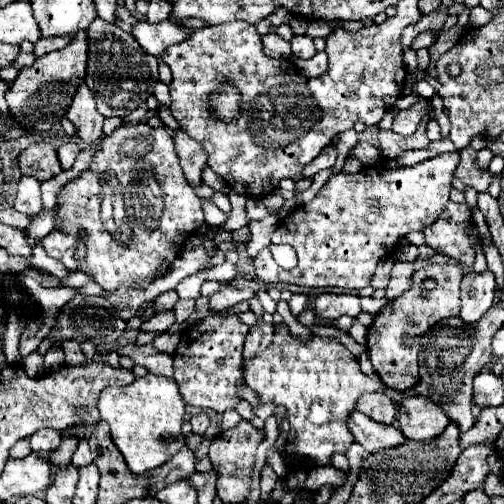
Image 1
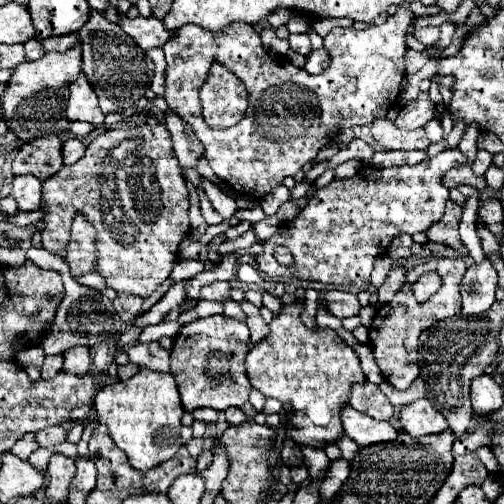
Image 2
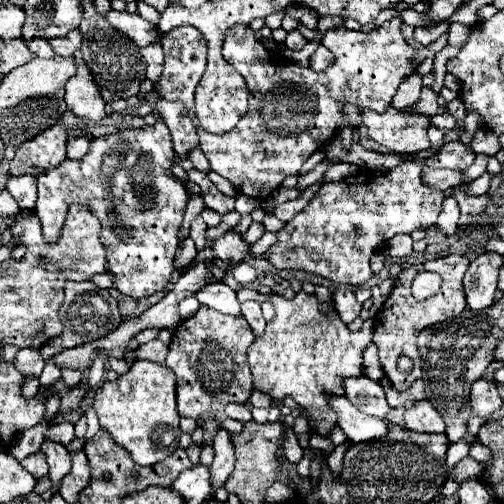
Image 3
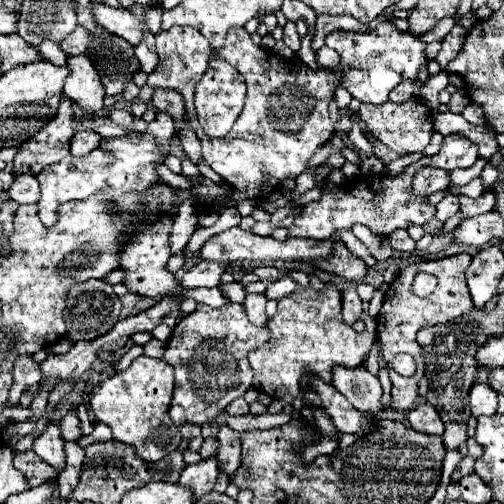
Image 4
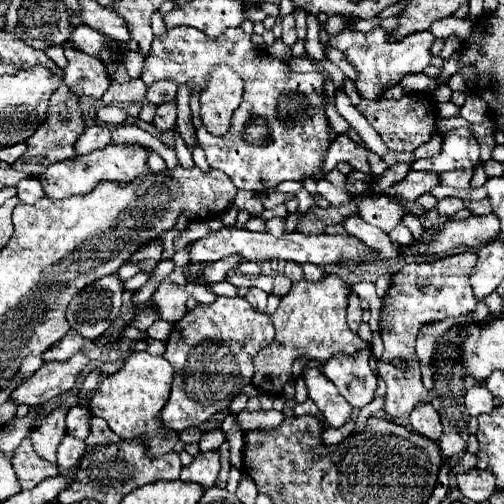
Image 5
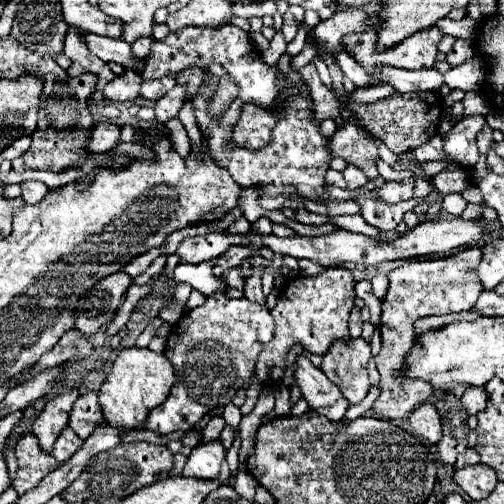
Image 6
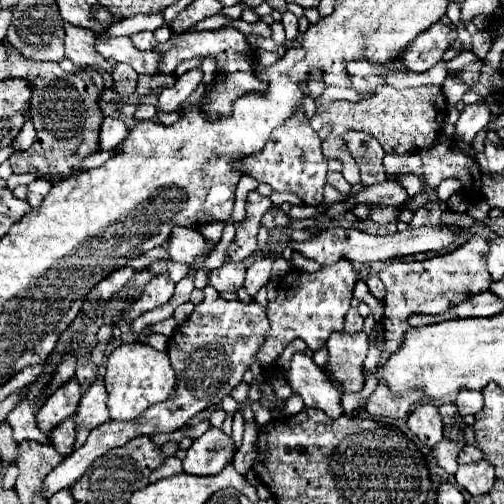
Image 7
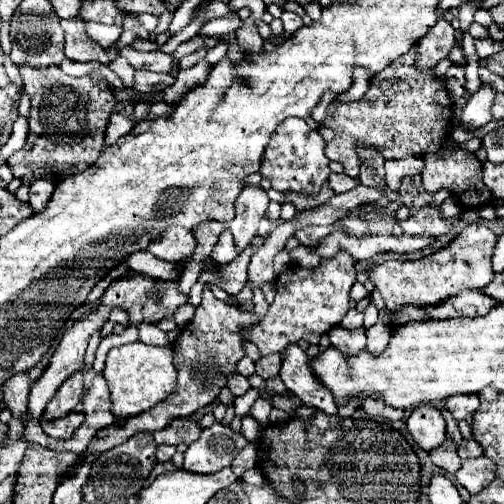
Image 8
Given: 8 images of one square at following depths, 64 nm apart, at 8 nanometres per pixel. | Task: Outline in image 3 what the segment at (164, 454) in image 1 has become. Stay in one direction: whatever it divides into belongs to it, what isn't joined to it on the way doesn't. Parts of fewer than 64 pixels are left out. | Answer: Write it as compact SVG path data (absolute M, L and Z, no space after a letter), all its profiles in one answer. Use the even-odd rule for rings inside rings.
M136 360L130 372L122 374L114 382L104 382L104 386L96 390L92 402L100 426L110 432L114 442L122 446L136 464L152 466L178 448L182 430L176 412L176 376L172 376L172 370L166 366Z

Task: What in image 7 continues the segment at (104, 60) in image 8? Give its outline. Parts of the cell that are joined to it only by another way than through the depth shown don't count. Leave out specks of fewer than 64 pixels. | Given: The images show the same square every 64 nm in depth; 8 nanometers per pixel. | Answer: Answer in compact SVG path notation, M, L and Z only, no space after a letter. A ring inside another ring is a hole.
M64 26L64 30L66 30L66 58L74 62L76 70L94 68L98 72L108 72L108 74L114 72L110 62L104 60L94 50L96 34L92 30L78 28L78 26Z

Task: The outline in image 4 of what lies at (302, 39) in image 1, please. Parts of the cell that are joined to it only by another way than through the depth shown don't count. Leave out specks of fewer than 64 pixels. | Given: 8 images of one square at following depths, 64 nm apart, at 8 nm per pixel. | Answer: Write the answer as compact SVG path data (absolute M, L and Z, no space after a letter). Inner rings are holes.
M290 20L288 24L286 24L286 28L284 28L284 44L290 48L290 50L294 50L294 52L298 52L300 50L300 42L302 42L302 38L298 36L298 32L296 32L296 24Z

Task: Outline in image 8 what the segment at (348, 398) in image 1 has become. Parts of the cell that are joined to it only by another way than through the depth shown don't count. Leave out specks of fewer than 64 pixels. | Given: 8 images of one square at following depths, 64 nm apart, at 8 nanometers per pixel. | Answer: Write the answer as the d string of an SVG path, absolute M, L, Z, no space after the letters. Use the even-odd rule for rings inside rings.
M340 252L334 260L322 260L318 268L304 270L290 266L286 274L276 280L276 298L270 304L264 320L250 330L250 340L258 346L262 356L282 352L288 344L304 338L308 344L318 344L322 334L336 328L348 312L350 288L356 282L354 260Z

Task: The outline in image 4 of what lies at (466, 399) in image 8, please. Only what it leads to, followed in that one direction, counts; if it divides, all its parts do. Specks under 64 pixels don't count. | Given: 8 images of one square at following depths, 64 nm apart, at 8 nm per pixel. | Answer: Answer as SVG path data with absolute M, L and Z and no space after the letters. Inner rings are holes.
M476 382L470 388L470 408L472 408L472 416L492 416L496 414L498 408L498 398L496 392L490 384L486 382Z

